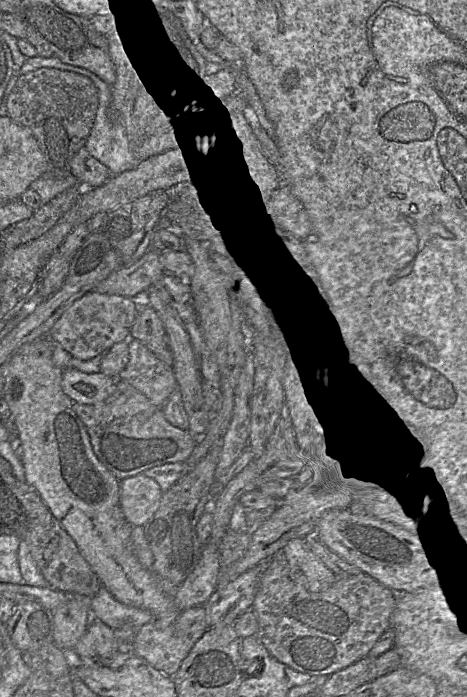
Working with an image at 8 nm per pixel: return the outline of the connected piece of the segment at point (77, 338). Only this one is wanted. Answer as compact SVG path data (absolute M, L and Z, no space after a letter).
M92 290L76 299L61 314L52 326L49 338L75 358L89 360L109 350L114 344L129 339L138 312L133 297Z

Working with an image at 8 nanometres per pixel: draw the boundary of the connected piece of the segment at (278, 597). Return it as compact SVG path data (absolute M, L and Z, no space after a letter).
M283 548L273 554L270 557L270 563L266 570L263 572L260 580L258 590L256 592L251 609L254 611L257 621L258 621L258 631L255 636L257 636L269 654L276 658L278 661L286 664L292 669L307 673L311 677L321 676L321 675L331 675L353 663L368 656L369 651L374 646L376 641L381 637L382 634L390 627L390 618L392 612L395 608L395 593L391 589L387 588L372 576L367 573L360 572L358 574L352 574L345 577L338 577L335 579L334 583L327 589L319 592L312 592L306 588L306 586L296 578L291 565L286 559Z

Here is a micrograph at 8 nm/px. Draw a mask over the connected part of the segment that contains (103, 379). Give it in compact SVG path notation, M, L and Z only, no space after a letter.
M75 368L63 370L61 386L67 396L76 403L98 404L115 390L117 379L101 371L84 373Z

